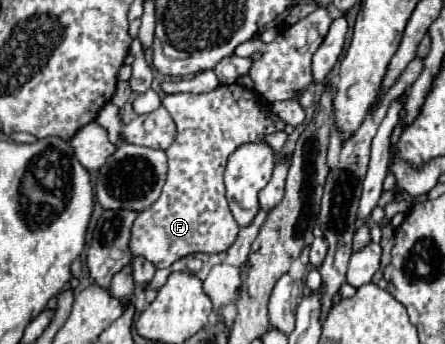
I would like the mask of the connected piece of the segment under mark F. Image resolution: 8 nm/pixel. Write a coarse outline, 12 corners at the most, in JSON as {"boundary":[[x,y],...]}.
{"boundary":[[254,89],[166,95],[176,123],[132,257],[222,253],[228,155],[286,123]]}

